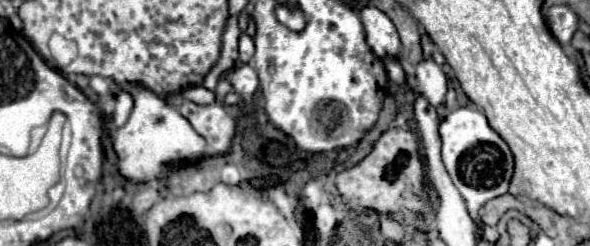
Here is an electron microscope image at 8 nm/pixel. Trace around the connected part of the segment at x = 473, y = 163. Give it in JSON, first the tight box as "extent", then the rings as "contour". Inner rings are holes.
{"extent":[439,107,513,217],"contour":[[[459,107],[457,111],[449,113],[445,121],[439,125],[441,145],[443,145],[443,163],[453,179],[453,185],[463,195],[471,217],[479,217],[479,209],[495,197],[507,193],[511,177],[513,177],[513,153],[507,143],[495,133],[487,121],[487,117],[479,109]]]}

